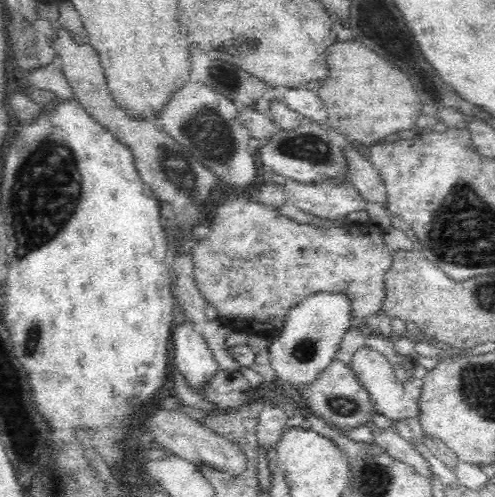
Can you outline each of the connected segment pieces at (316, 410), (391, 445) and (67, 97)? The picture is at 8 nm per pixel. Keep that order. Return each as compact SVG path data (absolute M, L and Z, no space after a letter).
M339 360L331 362L314 384L306 390L300 388L300 394L305 398L305 406L316 417L324 419L335 430L340 430L342 435L364 427L364 424L373 422L382 415L380 410L377 410L377 403L373 401L369 387L361 381L361 375L357 374L356 367L351 363Z
M382 429L375 434L374 442L380 445L392 458L411 465L418 474L428 481L430 478L434 478L435 470L431 467L429 460L424 459L424 456L416 450L410 440L406 440L398 433Z
M50 63L48 66L26 73L29 82L38 89L50 90L59 100L70 101L74 99L73 88L62 70Z

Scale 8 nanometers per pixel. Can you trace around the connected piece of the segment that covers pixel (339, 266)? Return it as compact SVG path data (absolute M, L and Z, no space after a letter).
M238 195L218 198L215 218L210 221L211 233L206 241L192 251L195 260L195 284L220 315L226 327L242 328L246 322L264 323L266 334L279 334L285 329L288 316L295 306L312 298L314 294L328 293L344 298L347 320L362 329L367 318L374 317L385 301L386 274L394 264L395 252L388 248L383 231L374 223L354 223L344 220L340 226L314 226L298 224L279 215L272 207L253 202Z

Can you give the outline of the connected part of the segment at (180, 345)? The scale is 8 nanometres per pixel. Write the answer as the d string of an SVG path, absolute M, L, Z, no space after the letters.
M188 321L174 328L173 347L173 362L184 376L184 382L190 390L208 398L209 389L206 388L212 384L220 369L202 337L201 329Z

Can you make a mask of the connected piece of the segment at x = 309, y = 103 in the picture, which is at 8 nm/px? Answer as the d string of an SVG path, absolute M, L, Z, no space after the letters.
M304 86L286 89L283 94L286 107L303 116L305 122L321 124L326 119L323 112L322 101L318 100L316 92L306 89Z

